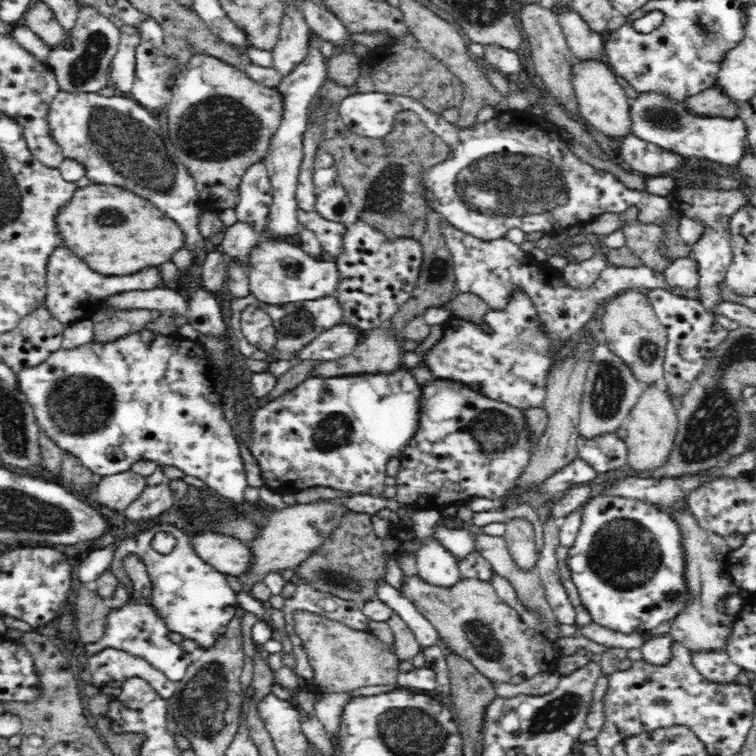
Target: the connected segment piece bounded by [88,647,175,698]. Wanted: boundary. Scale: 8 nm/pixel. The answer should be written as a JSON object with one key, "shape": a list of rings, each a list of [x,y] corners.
{"shape":[[[102,648],[89,658],[88,667],[93,685],[100,693],[116,696],[122,692],[124,683],[133,678],[145,680],[164,698],[174,694],[174,682],[144,659],[118,648]]]}

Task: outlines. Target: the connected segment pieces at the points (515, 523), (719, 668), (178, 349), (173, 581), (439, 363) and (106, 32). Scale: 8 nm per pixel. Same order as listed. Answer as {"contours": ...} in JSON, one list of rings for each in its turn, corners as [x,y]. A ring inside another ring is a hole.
{"contours":[[[[512,518],[506,522],[505,542],[516,563],[524,569],[536,566],[538,555],[536,552],[534,529],[526,518]]],[[[726,652],[712,653],[710,656],[698,656],[696,653],[693,655],[693,661],[708,682],[719,685],[735,684],[736,676],[743,670],[732,662]]],[[[146,327],[138,332],[122,337],[120,340],[109,342],[106,345],[94,344],[92,342],[75,349],[62,349],[55,352],[46,362],[32,368],[25,368],[19,372],[21,387],[29,395],[30,404],[33,406],[37,423],[46,429],[49,437],[54,440],[62,450],[75,454],[80,460],[97,476],[118,474],[130,471],[130,466],[142,458],[148,458],[166,466],[176,466],[183,470],[186,475],[196,477],[207,484],[208,489],[214,490],[222,498],[230,499],[234,504],[244,504],[244,491],[248,488],[246,468],[240,446],[230,429],[230,425],[224,419],[224,413],[220,409],[222,400],[222,385],[218,380],[218,371],[210,360],[207,350],[196,339],[187,339],[155,333]]],[[[161,523],[124,540],[114,552],[110,570],[130,591],[133,582],[127,568],[128,558],[136,558],[146,569],[153,584],[153,602],[165,616],[170,631],[178,632],[186,639],[195,640],[202,646],[202,650],[223,634],[223,627],[238,607],[235,592],[226,581],[226,575],[214,569],[198,555],[192,538],[174,525]],[[160,532],[172,534],[176,539],[176,545],[169,554],[160,554],[152,548],[154,537]]],[[[513,285],[506,297],[507,309],[504,312],[489,310],[481,324],[450,317],[442,325],[443,337],[427,352],[424,361],[437,378],[468,385],[491,401],[504,403],[521,411],[542,407],[546,396],[547,375],[554,364],[550,360],[550,353],[546,351],[546,341],[536,327],[538,317],[535,304],[520,285]]],[[[92,4],[79,6],[78,24],[68,40],[54,47],[46,63],[53,68],[61,90],[98,92],[110,86],[109,69],[119,50],[121,31],[110,18],[100,13]]]]}

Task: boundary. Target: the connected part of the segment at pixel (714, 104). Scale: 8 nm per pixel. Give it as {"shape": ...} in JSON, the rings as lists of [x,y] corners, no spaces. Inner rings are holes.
{"shape":[[[720,86],[707,87],[706,90],[687,97],[687,103],[698,114],[719,116],[730,120],[739,118],[740,101],[732,98],[728,91]]]}

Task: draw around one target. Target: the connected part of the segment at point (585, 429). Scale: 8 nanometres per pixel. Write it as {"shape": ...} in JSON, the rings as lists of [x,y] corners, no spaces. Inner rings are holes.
{"shape":[[[597,342],[590,352],[590,360],[583,384],[584,392],[579,408],[580,436],[590,438],[604,433],[614,433],[624,425],[628,412],[638,402],[638,397],[645,388],[645,383],[634,376],[628,363],[616,354],[608,342]]]}

